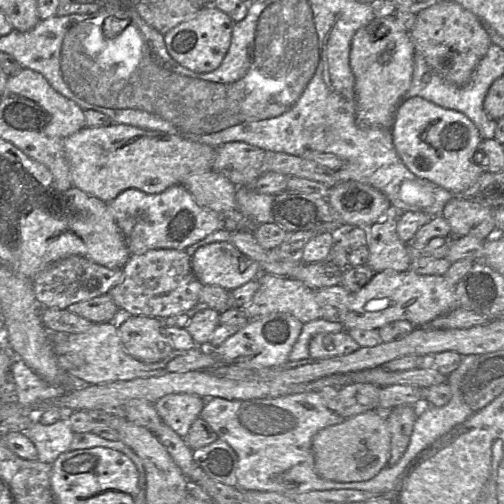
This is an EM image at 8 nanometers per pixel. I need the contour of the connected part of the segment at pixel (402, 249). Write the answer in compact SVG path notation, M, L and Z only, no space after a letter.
M391 206L388 215L367 229L369 253L366 265L376 274L387 269L404 272L411 263L408 244L403 243L396 232L398 216Z

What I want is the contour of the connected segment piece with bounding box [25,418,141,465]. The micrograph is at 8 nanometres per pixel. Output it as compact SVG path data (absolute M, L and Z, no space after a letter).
M63 418L52 425L43 425L35 420L25 435L31 440L38 452L38 461L53 464L67 451L104 447L117 450L126 455L133 463L139 464L138 455L123 442L109 441L92 432L74 433Z

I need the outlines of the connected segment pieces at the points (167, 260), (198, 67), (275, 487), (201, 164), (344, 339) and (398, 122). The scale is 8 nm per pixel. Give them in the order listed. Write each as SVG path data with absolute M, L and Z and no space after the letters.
M152 249L141 255L131 255L123 267L122 282L108 293L115 305L132 316L154 317L161 321L167 317L192 313L199 306L199 294L203 288L202 282L196 277L191 266L191 257L185 250Z
M213 5L203 6L193 17L164 34L170 56L194 72L212 72L222 63L231 44L234 21Z
M319 391L250 400L209 398L199 417L237 454L237 486L244 492L302 494L352 488L358 483L326 480L316 472L313 437L320 430L344 421L325 406Z
M115 123L107 127L85 127L79 130L66 139L64 151L73 187L105 203L128 189L156 194L171 186L182 185L189 175L213 171L215 158L215 148L210 145Z
M347 331L319 333L309 342L309 359L329 359L336 356L351 354L359 348L360 346Z
M411 97L408 98L404 101L401 101L401 103L398 105L395 115L394 115L394 120L393 124L391 127L391 135L392 135L392 142L393 146L395 148L395 151L404 164L404 166L416 177L428 180L444 189L449 191L452 194L459 194L460 192L466 190L469 188L471 185L473 185L476 180L483 174L485 173L484 167L482 167L480 164L476 164L475 162L475 153L478 151L479 145L482 142L482 138L480 137L480 134L478 132L478 129L476 126L473 124L473 122L466 117L464 114L461 112L455 111L455 110L450 110L450 109L445 109L442 108L422 97Z

